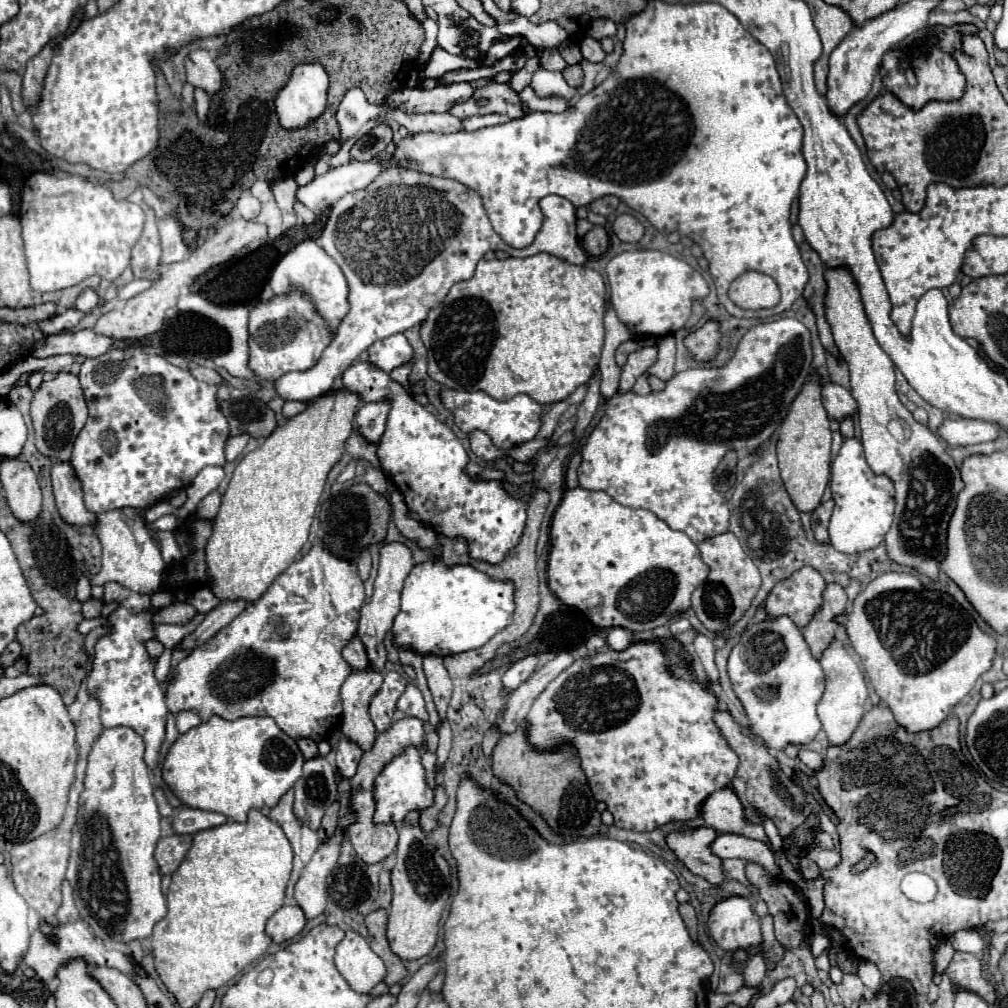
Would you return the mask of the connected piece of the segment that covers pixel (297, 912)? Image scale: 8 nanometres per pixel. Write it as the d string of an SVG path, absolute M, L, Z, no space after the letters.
M285 905L275 911L275 915L267 923L267 935L273 937L275 943L285 943L297 937L307 923L307 917L299 905Z

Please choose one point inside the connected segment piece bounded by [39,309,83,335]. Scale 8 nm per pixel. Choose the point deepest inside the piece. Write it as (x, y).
(66, 320)

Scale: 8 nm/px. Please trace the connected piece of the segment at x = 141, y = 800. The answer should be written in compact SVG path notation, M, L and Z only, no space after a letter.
M113 727L113 729L105 729L103 735L95 741L95 747L89 755L89 765L87 765L87 777L85 777L85 791L79 797L79 819L77 825L73 829L73 839L71 839L71 859L69 859L69 869L67 869L67 879L73 887L73 897L75 897L75 905L79 909L79 915L85 923L89 923L89 927L93 929L97 939L111 939L111 941L119 941L119 943L129 943L133 939L147 939L151 935L151 929L157 921L161 921L167 915L167 901L165 895L161 891L161 873L159 873L159 865L153 857L155 853L155 845L161 837L161 815L157 811L157 803L153 799L153 785L149 781L149 769L143 763L143 739L139 739L139 735L135 731L131 731L129 727Z

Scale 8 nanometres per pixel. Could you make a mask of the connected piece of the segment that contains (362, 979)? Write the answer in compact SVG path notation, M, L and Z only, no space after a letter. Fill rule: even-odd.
M347 931L335 951L335 965L349 987L357 993L369 993L385 977L385 963L369 947L369 941L355 931Z

